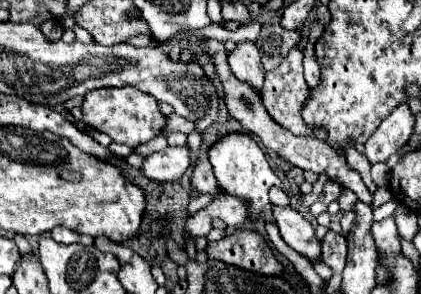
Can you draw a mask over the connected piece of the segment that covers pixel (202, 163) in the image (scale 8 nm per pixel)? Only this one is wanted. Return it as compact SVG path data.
M200 155L194 173L192 173L192 185L198 189L198 193L212 193L214 197L220 193L220 189L216 187L216 177L212 173L212 165L208 161L208 155Z

